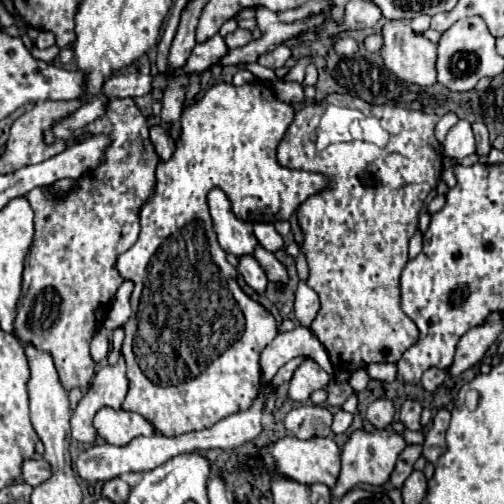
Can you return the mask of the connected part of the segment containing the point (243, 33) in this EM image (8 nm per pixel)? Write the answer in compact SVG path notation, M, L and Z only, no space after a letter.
M239 28L225 36L225 44L229 48L241 48L243 44L249 44L249 42L251 42L251 30L245 30L245 28Z

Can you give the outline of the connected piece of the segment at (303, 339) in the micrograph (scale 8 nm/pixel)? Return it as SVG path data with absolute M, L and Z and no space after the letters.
M297 326L291 332L277 334L267 344L267 348L261 352L261 358L259 358L259 364L261 364L261 384L271 384L271 380L275 378L275 372L279 372L279 368L283 364L287 364L289 360L293 360L293 358L297 358L301 354L303 356L311 356L329 374L335 372L333 366L331 366L331 360L327 356L327 350L313 336L313 332L309 328Z

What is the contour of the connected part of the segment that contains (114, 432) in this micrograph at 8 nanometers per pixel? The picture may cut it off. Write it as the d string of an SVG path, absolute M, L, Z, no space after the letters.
M101 408L93 420L99 436L113 446L129 444L135 436L153 436L155 428L141 414Z

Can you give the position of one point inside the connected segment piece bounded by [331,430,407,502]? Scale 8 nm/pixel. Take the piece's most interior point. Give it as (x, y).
(369, 456)

